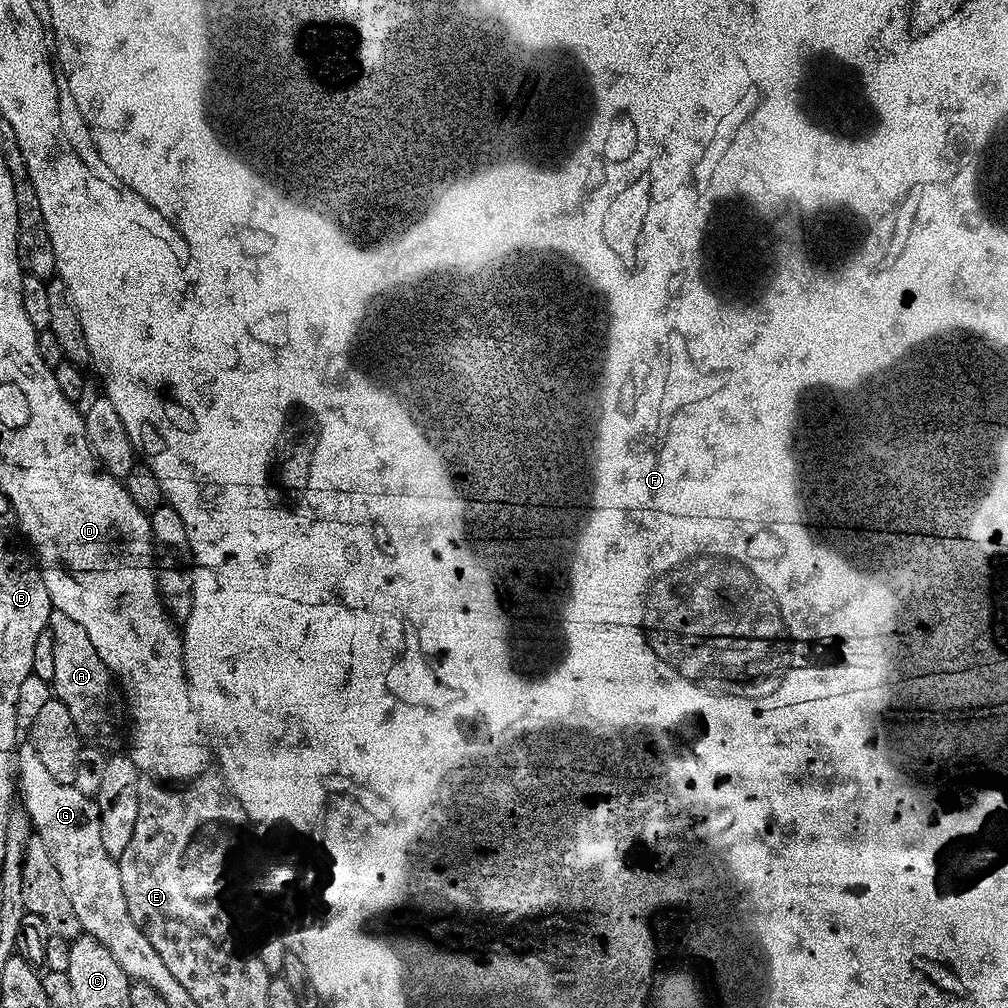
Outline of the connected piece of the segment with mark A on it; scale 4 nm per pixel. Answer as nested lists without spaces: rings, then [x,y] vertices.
[[[53,610],[46,631],[54,642],[54,678],[51,686],[55,699],[70,710],[81,741],[105,750],[112,750],[126,732],[126,705],[112,671],[98,658],[98,650],[90,642],[90,634],[74,622],[74,618]]]

